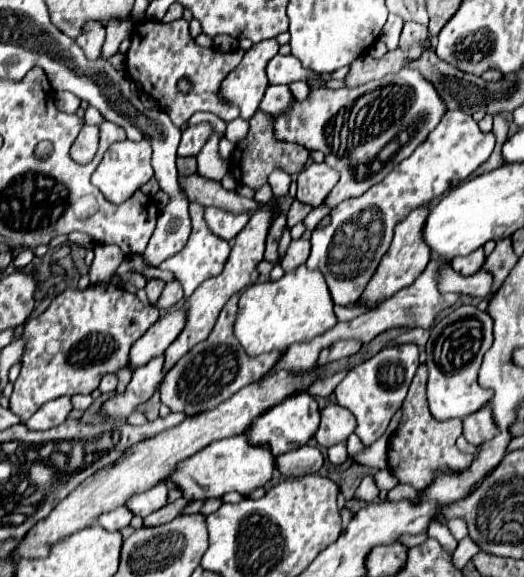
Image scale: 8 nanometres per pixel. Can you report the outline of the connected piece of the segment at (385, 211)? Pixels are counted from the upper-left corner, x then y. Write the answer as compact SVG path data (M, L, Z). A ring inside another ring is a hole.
M448 111L430 137L408 159L398 163L382 183L370 187L356 199L346 199L336 205L330 215L330 225L312 233L312 253L308 257L308 267L322 271L334 305L354 305L360 299L392 243L392 231L398 221L470 177L490 157L492 149L494 135L484 135L472 115Z

